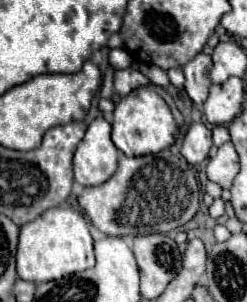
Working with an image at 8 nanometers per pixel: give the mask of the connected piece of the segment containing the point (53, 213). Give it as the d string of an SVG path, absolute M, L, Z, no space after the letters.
M58 206L46 210L34 222L28 222L26 226L20 228L16 264L18 264L18 276L34 284L58 280L92 268L94 250L92 250L90 224L80 212L72 210L70 206Z

